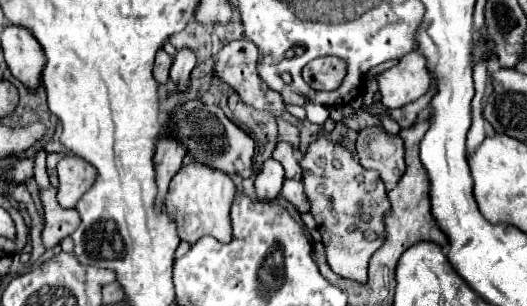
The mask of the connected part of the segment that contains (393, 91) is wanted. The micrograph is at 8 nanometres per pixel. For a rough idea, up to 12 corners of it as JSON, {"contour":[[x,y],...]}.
{"contour":[[418,50],[378,74],[382,104],[402,108],[430,88]]}

